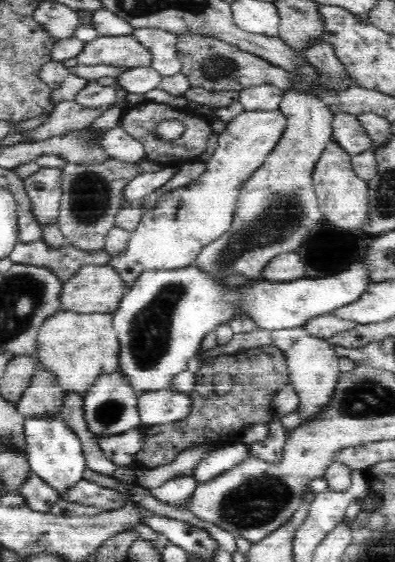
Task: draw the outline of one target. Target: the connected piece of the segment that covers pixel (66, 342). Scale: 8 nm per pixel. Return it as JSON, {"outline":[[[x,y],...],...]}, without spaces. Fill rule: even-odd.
{"outline":[[[61,310],[48,317],[40,327],[37,338],[37,359],[44,369],[56,376],[58,384],[65,391],[84,393],[98,377],[119,371],[120,343],[112,319],[111,313],[78,314],[72,310]]]}

